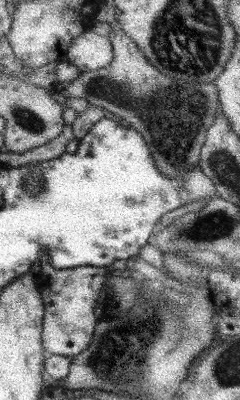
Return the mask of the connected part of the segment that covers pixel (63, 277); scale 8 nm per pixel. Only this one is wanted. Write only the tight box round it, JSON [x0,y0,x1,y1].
[35,253,108,358]

